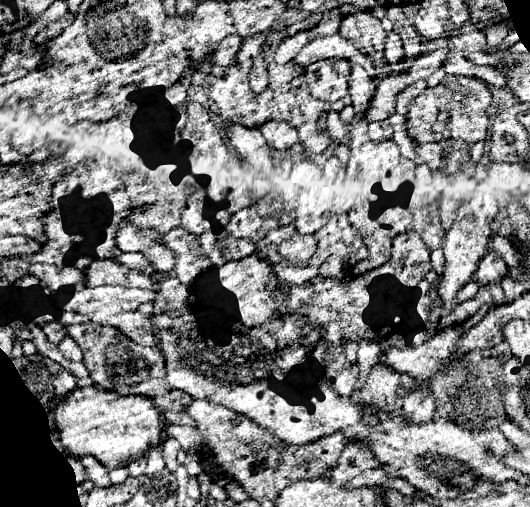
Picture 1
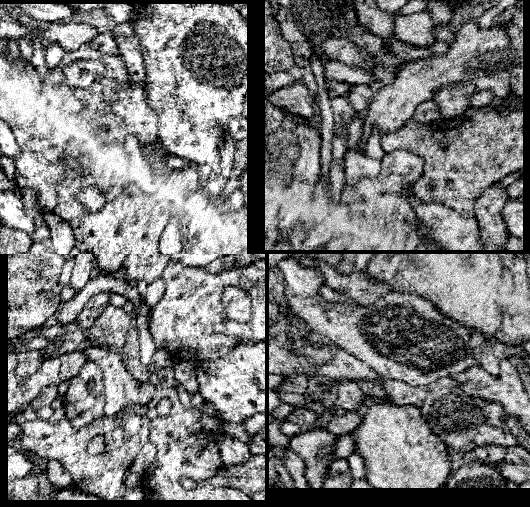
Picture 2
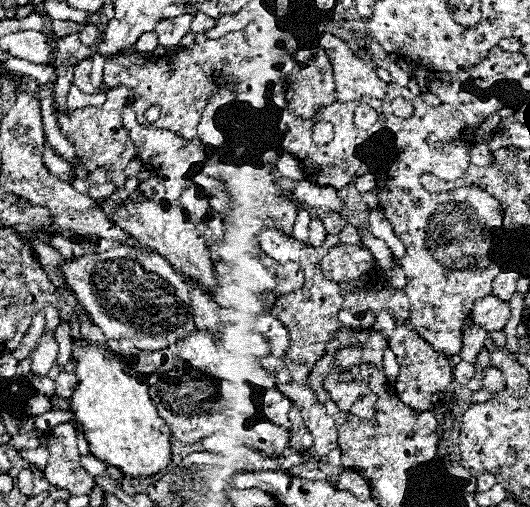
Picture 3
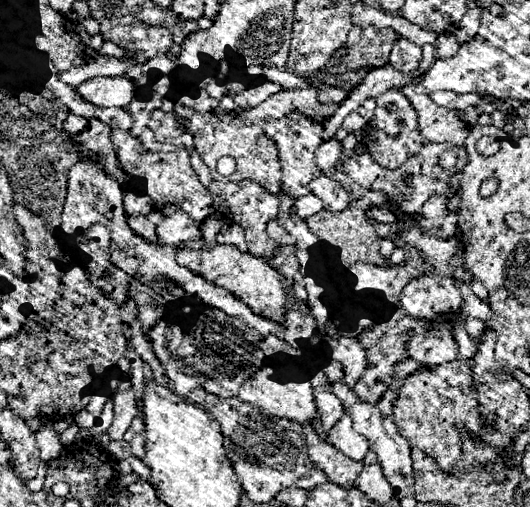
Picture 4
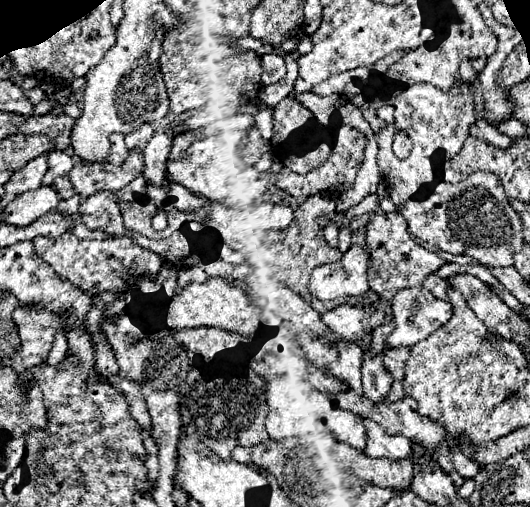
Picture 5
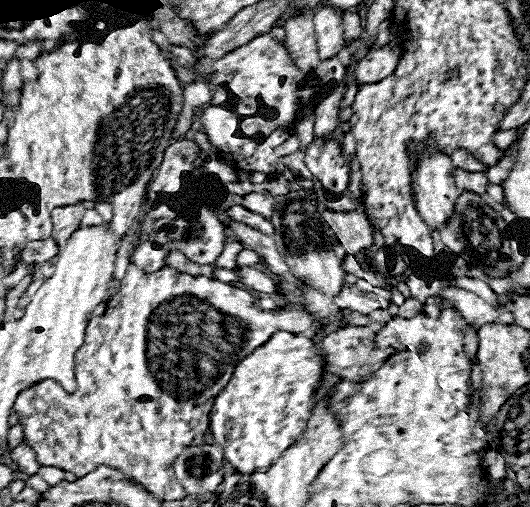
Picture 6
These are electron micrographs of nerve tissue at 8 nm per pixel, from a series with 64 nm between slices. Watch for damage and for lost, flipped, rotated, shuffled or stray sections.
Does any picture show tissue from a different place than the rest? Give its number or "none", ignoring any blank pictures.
6

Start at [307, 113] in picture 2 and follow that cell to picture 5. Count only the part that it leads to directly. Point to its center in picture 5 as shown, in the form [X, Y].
[31, 205]

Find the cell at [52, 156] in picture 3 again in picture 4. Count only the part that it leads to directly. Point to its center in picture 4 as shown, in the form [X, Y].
[138, 225]

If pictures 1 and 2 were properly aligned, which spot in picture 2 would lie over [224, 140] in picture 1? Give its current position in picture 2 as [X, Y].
[44, 25]

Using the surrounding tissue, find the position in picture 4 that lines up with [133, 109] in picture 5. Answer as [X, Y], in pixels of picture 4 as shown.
[255, 40]

